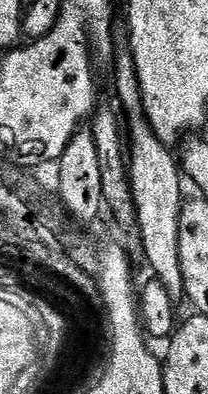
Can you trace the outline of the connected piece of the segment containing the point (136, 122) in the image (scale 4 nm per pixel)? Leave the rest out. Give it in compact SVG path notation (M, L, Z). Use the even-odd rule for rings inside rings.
M131 52L118 53L115 54L115 100L126 114L126 137L130 142L126 149L126 168L132 188L132 202L136 208L136 229L140 235L142 257L148 260L148 265L152 268L151 276L160 281L162 287L166 287L166 291L170 291L172 298L180 299L184 297L180 262L180 211L186 197L180 190L181 168L173 152L153 135L145 122L138 73Z

